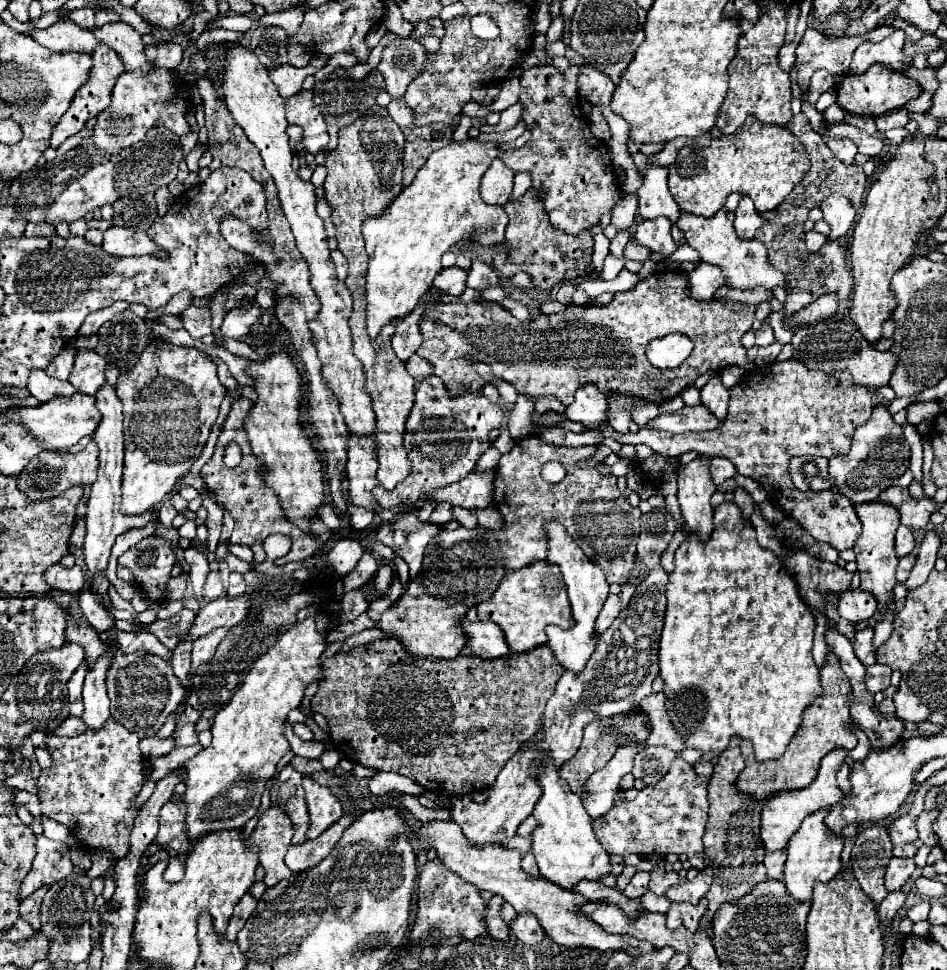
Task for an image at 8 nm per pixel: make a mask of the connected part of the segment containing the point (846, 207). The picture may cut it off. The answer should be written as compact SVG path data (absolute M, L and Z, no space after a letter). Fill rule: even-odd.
M843 195L827 197L819 207L823 211L823 221L831 227L831 231L827 235L829 241L843 237L855 221L855 209L851 207L849 199Z

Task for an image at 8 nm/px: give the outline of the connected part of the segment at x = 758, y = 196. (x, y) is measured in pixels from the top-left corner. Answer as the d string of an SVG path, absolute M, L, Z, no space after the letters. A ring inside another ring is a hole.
M747 117L733 135L711 139L709 147L683 147L673 165L669 165L669 191L687 213L713 217L731 193L749 195L759 211L775 209L809 169L809 157L803 145L787 127L767 125Z

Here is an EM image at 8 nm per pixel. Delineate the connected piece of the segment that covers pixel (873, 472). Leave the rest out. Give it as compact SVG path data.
M875 407L869 421L855 429L849 453L829 459L829 477L837 481L835 493L845 495L847 487L847 499L851 499L853 503L869 503L875 501L881 491L891 487L903 471L907 471L909 457L911 451L905 443L903 429L893 421L891 413L885 407Z

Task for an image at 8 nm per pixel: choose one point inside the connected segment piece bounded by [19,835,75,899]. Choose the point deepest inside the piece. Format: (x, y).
(52, 863)

